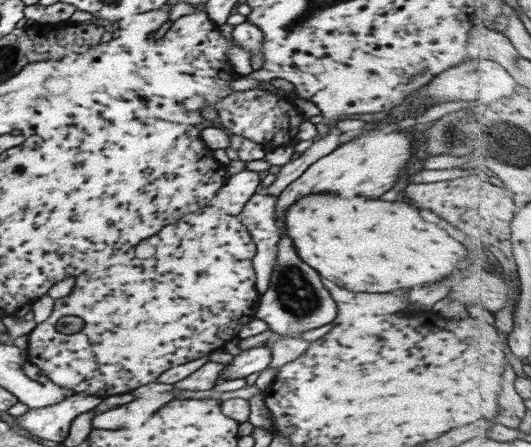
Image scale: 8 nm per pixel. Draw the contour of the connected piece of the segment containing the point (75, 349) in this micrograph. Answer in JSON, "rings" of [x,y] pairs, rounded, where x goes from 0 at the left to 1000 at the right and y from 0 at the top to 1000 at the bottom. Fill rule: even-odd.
{"rings":[[[390,459],[356,479],[348,479],[330,501],[303,510],[292,528],[281,528],[269,550],[277,555],[277,564],[288,559],[284,573],[269,577],[269,586],[258,586],[258,550],[250,550],[235,568],[209,573],[202,586],[179,591],[179,595],[164,600],[164,609],[139,617],[139,633],[132,655],[115,667],[102,669],[94,705],[81,720],[68,725],[66,734],[58,736],[58,743],[53,743],[49,749],[51,801],[47,805],[73,823],[92,852],[100,852],[111,866],[137,872],[139,879],[181,886],[188,893],[200,886],[213,886],[215,881],[243,879],[243,872],[250,872],[258,864],[269,864],[277,855],[294,855],[294,846],[324,819],[348,814],[350,810],[371,805],[371,801],[382,801],[382,796],[394,794],[399,785],[420,779],[426,765],[446,754],[446,743],[454,738],[458,725],[478,711],[486,667],[490,664],[480,640],[478,604],[475,597],[480,548],[465,512],[454,501],[446,483],[433,483],[433,479],[427,479],[407,461]],[[115,707],[147,707],[156,718],[156,732],[137,747],[111,745],[104,736],[104,720]]]}

